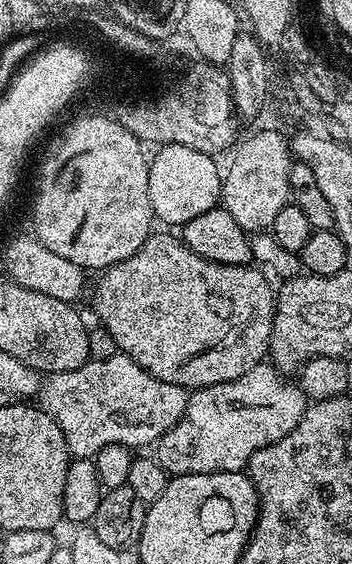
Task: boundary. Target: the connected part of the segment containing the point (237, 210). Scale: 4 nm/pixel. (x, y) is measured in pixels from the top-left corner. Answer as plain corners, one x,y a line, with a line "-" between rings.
262,130
244,141
241,139
233,154
232,162
223,175
221,205
246,233
267,231
273,227
277,213
292,196
290,176
293,161
289,141
286,142
274,130

